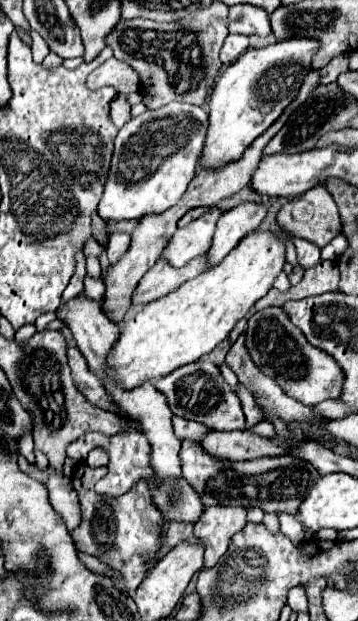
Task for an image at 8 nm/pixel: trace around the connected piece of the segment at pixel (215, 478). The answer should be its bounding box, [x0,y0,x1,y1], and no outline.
[183,440,321,516]

